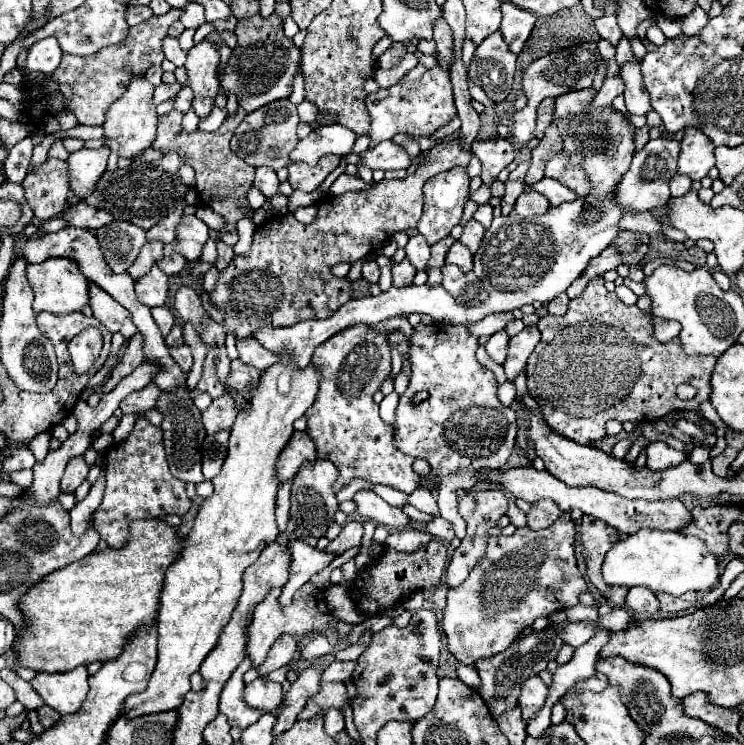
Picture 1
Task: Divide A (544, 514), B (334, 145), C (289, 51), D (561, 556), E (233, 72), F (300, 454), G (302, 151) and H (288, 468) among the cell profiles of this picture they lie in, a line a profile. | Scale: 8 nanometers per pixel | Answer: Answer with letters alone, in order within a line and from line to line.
A
B G
C E
D
F H

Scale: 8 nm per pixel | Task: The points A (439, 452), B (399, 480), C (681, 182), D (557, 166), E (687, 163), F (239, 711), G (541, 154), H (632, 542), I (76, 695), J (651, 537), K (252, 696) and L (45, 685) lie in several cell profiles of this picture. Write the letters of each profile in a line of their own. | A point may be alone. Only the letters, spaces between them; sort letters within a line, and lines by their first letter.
A
B
C
D
E
F
G
H J
I L
K

